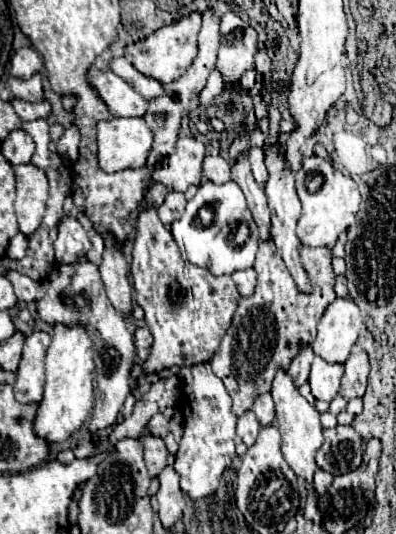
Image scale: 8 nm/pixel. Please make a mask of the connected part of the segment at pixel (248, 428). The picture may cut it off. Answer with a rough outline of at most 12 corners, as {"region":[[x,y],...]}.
{"region":[[253,411],[237,421],[237,435],[247,447],[255,443],[261,425]]}

